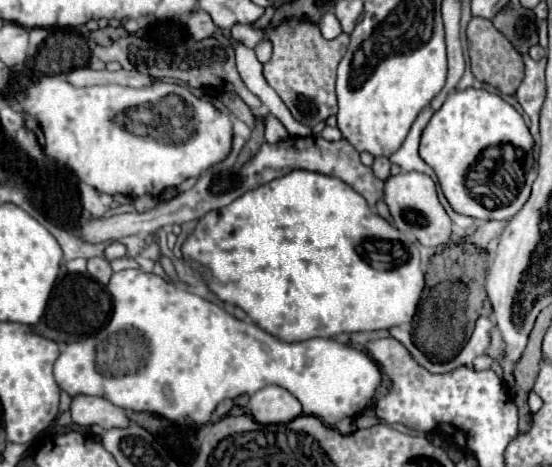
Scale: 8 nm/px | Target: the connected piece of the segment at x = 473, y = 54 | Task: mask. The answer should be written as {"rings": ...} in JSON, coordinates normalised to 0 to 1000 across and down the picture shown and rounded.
{"rings":[[[853,39],[846,56],[846,86],[853,150],[861,167],[904,188],[911,201],[933,201],[947,171],[947,120],[922,94],[922,86],[889,51],[889,43],[879,39]]]}

